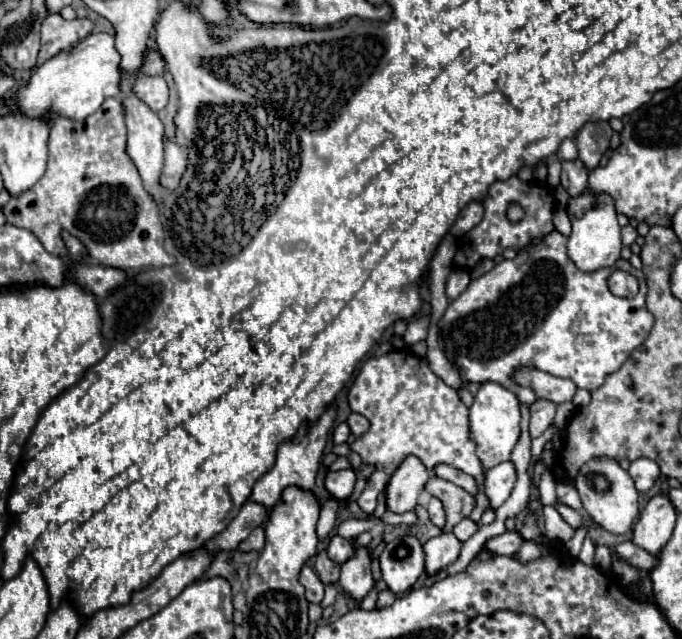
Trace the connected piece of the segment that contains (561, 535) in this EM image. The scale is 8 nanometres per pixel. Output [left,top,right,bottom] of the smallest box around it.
[543,506,575,542]

